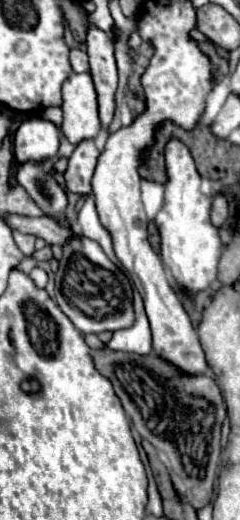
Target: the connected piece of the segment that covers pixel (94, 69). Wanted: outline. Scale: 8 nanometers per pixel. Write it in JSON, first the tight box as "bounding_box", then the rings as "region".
{"bounding_box":[87,25,117,129],"region":[[[89,25],[87,55],[99,99],[99,119],[103,129],[109,129],[115,113],[115,91],[117,91],[117,65],[113,55],[113,39],[105,31]]]}

